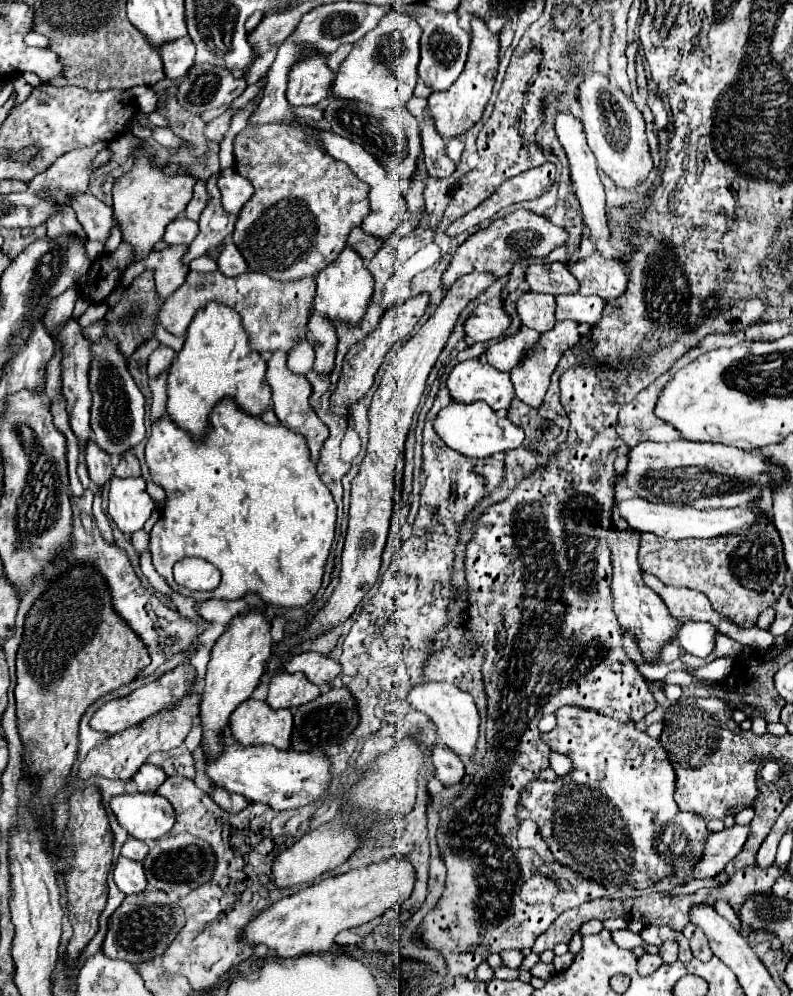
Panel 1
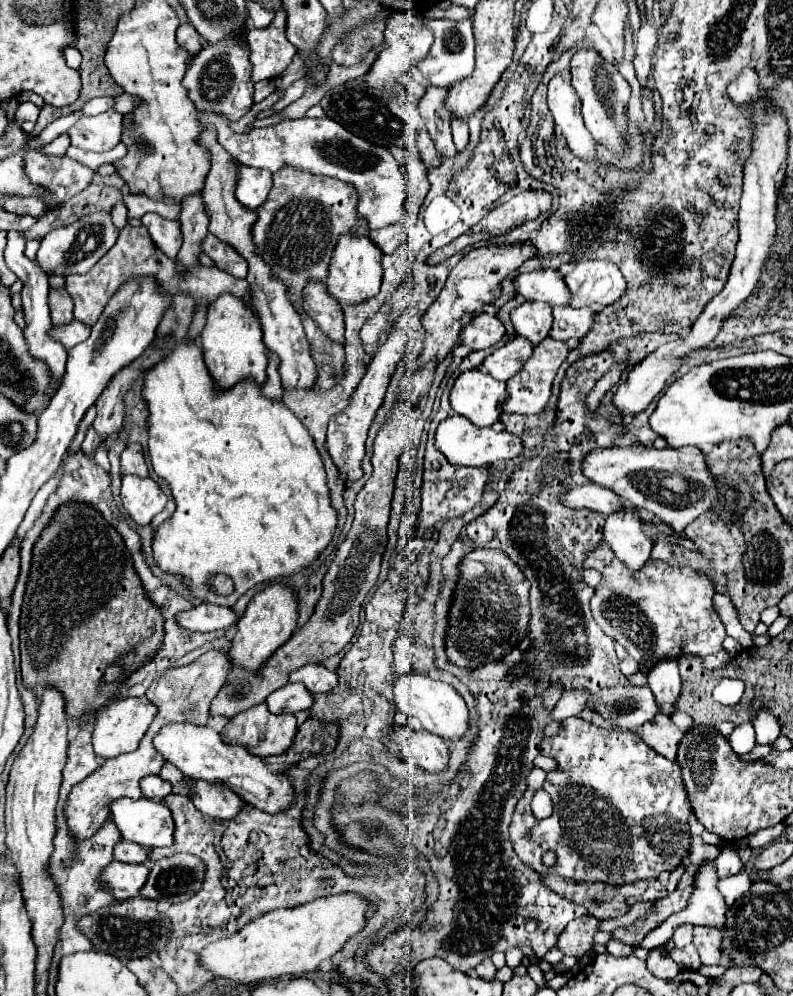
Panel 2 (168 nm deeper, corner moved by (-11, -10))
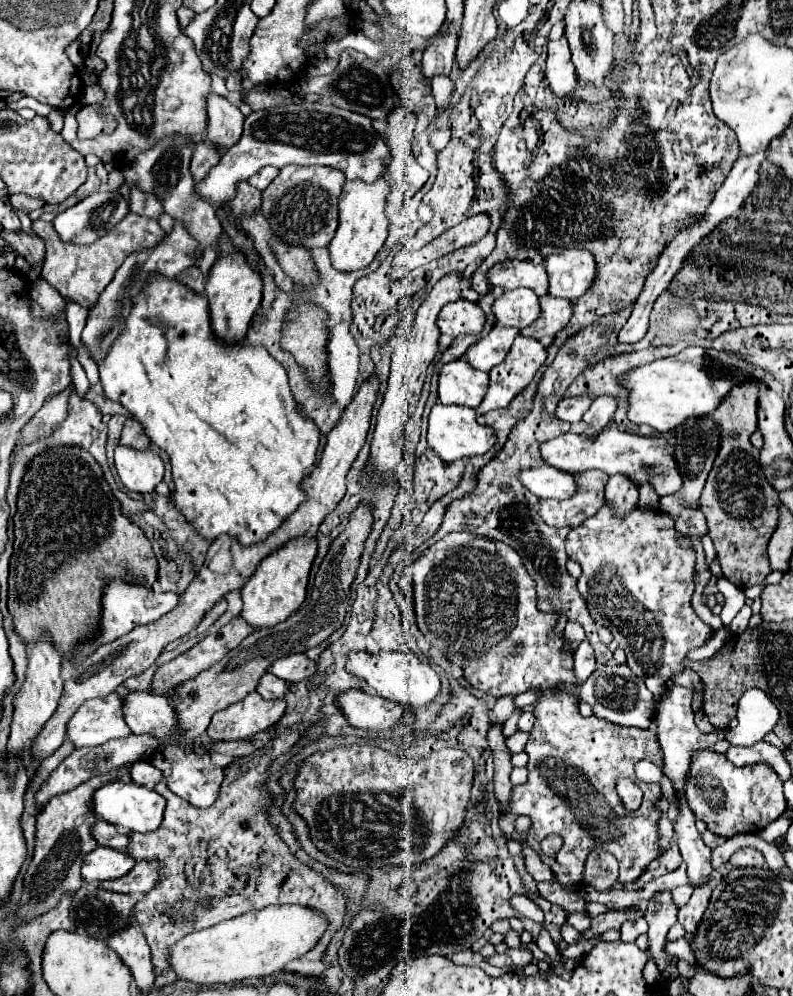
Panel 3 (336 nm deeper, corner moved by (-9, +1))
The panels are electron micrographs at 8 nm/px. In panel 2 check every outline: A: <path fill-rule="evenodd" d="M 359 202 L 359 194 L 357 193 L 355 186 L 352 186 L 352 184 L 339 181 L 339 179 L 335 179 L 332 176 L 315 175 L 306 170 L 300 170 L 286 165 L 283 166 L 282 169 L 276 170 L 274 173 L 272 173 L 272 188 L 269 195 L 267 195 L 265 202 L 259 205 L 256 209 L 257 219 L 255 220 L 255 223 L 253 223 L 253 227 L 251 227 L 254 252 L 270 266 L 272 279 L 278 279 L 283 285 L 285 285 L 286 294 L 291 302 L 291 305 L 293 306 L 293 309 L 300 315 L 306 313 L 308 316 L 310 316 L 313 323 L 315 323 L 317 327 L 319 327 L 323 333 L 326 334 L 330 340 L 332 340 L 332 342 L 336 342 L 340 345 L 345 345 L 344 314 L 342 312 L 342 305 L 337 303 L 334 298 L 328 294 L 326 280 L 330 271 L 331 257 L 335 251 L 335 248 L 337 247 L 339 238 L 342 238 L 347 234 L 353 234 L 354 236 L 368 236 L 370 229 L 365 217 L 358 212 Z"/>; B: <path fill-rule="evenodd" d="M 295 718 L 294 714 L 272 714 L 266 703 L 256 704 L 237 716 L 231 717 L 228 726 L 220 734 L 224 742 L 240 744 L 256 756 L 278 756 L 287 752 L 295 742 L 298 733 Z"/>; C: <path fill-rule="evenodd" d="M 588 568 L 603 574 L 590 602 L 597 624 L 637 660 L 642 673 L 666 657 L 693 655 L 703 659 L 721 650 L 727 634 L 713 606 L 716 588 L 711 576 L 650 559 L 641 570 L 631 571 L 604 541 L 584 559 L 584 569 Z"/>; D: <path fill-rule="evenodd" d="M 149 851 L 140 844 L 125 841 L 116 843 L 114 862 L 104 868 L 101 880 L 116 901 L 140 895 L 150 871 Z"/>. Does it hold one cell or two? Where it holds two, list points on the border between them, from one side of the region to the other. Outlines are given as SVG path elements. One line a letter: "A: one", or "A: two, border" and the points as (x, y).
A: two, border (325, 283), (310, 280), (303, 287), (301, 299), (304, 312)
B: one
C: one
D: two, border (114, 860), (131, 862), (148, 864)

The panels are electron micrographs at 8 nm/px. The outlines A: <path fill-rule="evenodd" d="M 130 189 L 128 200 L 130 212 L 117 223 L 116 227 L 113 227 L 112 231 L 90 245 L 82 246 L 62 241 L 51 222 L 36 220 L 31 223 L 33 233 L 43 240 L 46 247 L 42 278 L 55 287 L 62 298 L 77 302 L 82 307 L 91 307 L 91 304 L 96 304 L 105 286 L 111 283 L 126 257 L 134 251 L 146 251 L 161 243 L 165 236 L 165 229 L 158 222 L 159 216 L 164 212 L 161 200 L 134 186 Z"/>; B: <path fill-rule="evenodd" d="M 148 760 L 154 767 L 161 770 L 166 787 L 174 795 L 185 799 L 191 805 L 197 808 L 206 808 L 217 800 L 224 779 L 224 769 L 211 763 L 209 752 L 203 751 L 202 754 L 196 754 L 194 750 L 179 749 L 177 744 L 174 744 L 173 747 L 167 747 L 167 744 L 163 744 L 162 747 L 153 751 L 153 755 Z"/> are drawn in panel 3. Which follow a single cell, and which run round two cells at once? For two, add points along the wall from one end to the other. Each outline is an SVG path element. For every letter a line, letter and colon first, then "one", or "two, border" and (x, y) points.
A: two, border (130, 212), (144, 215), (157, 220)
B: one

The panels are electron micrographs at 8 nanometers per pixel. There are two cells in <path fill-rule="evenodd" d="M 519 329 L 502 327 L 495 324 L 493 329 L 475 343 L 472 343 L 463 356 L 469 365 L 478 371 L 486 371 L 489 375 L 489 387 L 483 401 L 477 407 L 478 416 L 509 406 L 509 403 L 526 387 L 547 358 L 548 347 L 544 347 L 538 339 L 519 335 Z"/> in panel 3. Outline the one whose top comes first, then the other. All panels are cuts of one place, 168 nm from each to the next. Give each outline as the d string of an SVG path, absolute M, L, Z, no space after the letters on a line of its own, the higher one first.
M495 324L493 329L475 343L472 343L463 356L469 365L478 371L488 372L507 356L519 329Z
M518 335L505 359L488 371L489 387L483 401L477 407L476 414L482 416L489 411L509 406L510 401L528 387L535 373L542 367L548 355L547 350L548 347L544 347L538 339Z

